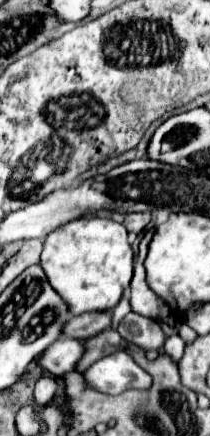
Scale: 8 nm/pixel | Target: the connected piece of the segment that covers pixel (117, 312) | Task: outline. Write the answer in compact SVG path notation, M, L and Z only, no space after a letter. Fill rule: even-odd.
M125 293L117 306L112 310L113 317L110 327L112 329L117 329L119 321L121 321L121 319L123 319L123 317L125 317L125 315L127 315L129 312L131 312L131 307L128 299L128 294Z

